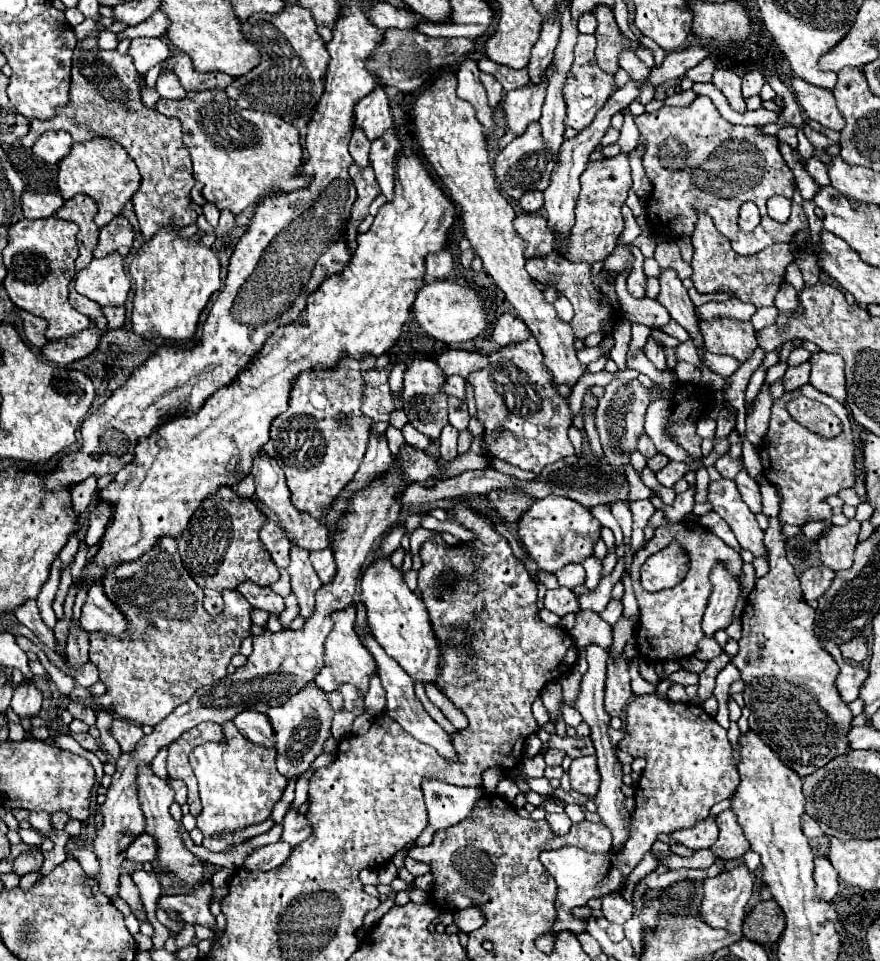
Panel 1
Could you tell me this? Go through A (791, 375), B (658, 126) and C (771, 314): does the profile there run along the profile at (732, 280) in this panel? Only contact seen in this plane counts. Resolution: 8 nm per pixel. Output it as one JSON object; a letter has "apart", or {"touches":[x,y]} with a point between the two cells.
{"A":"apart","B":{"touches":[728,238]},"C":{"touches":[765,306]}}

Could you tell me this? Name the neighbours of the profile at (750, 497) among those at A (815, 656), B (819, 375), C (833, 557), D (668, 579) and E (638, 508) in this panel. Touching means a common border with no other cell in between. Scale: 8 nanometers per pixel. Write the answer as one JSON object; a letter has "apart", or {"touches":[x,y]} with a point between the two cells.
{"A":{"touches":[760,496]},"B":"apart","C":"apart","D":"apart","E":"apart"}

